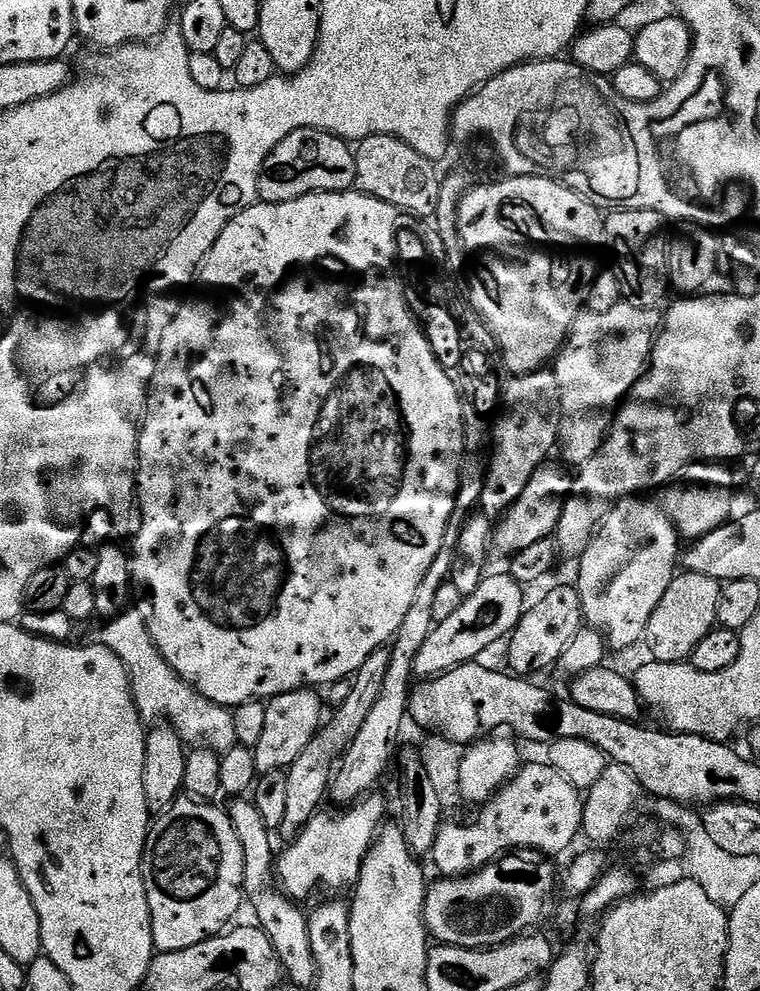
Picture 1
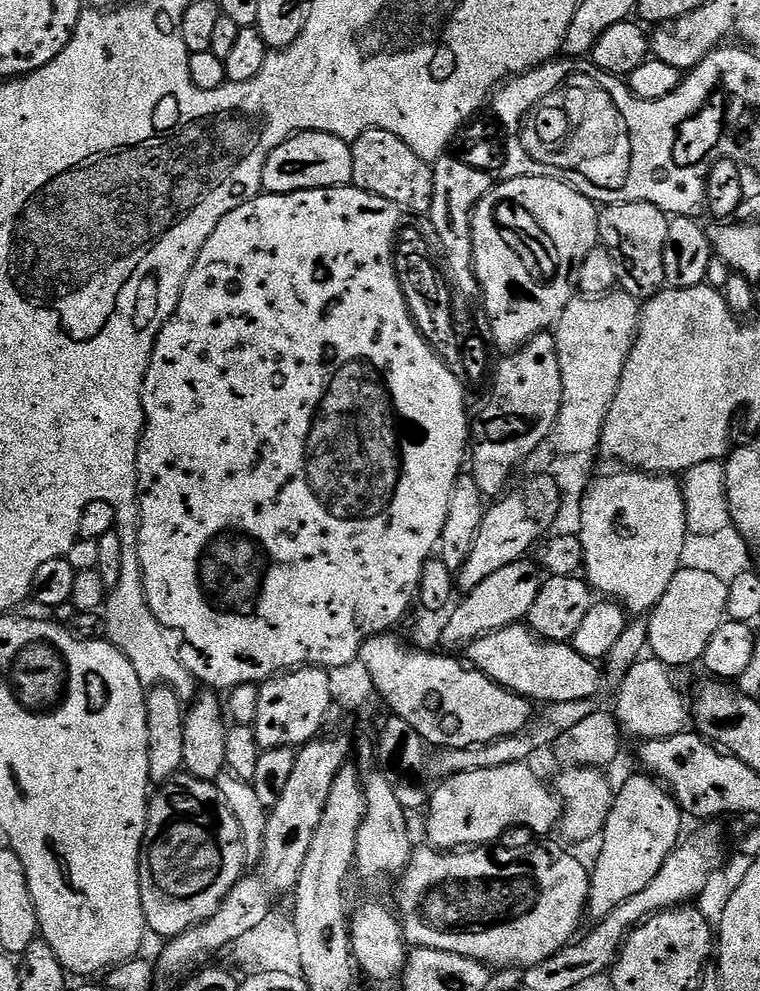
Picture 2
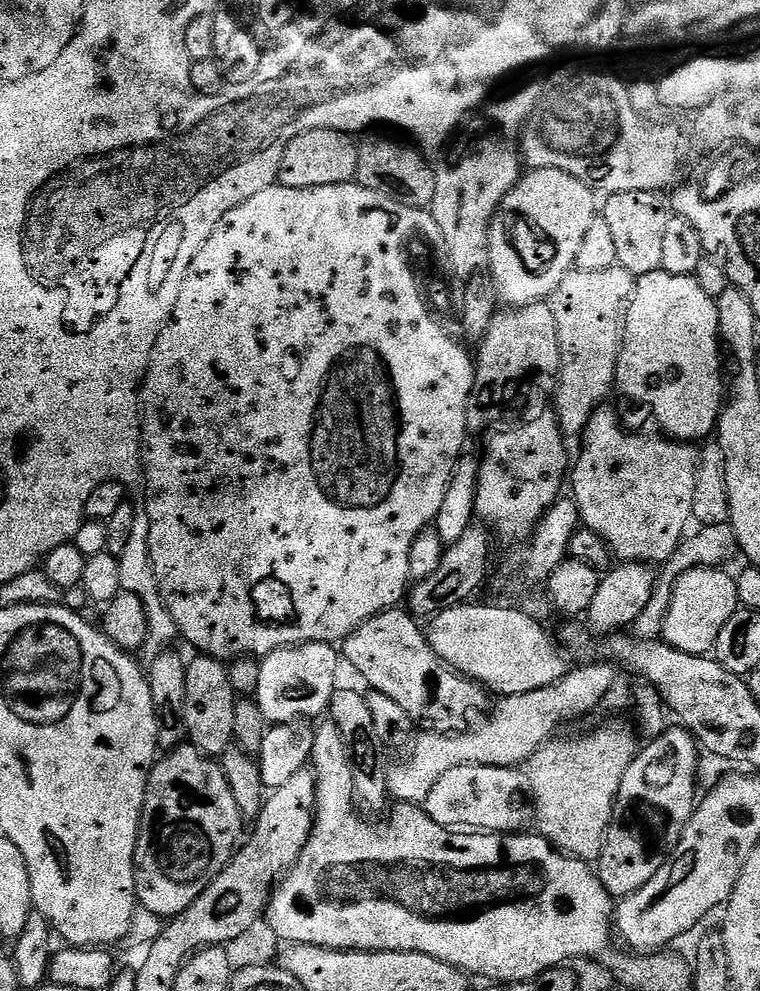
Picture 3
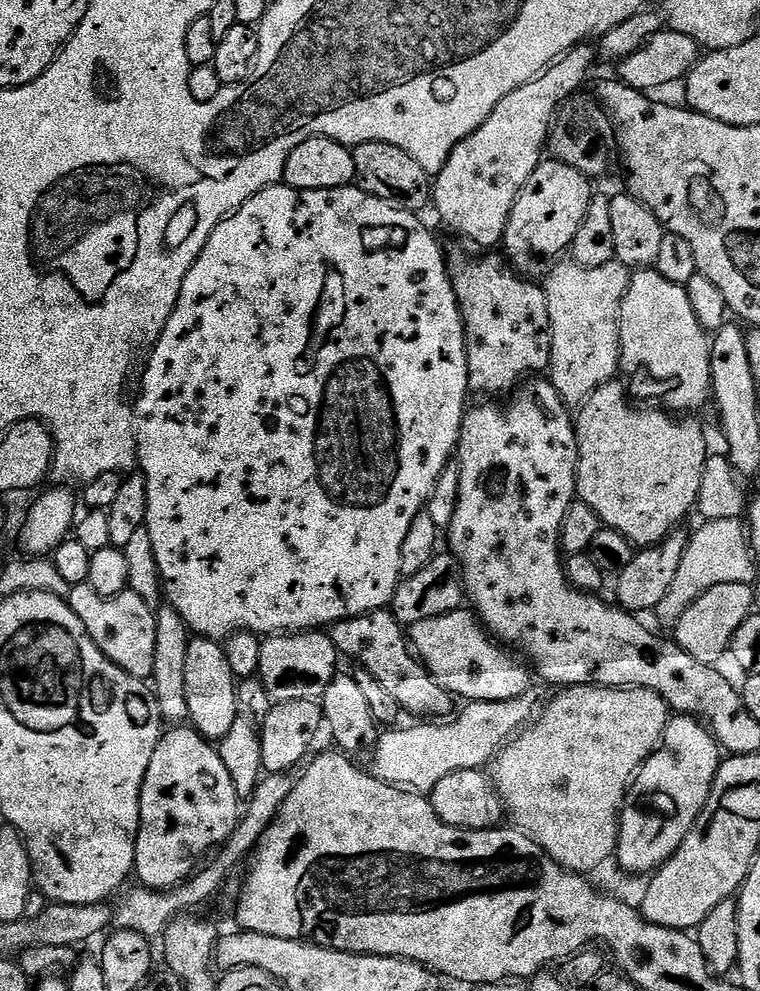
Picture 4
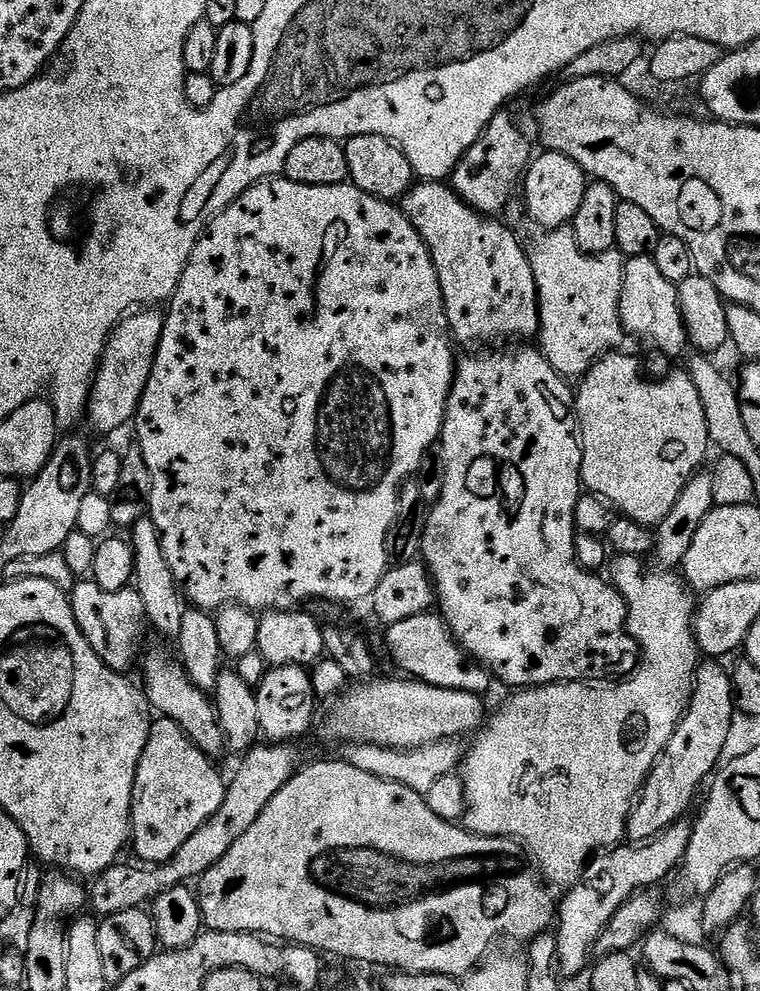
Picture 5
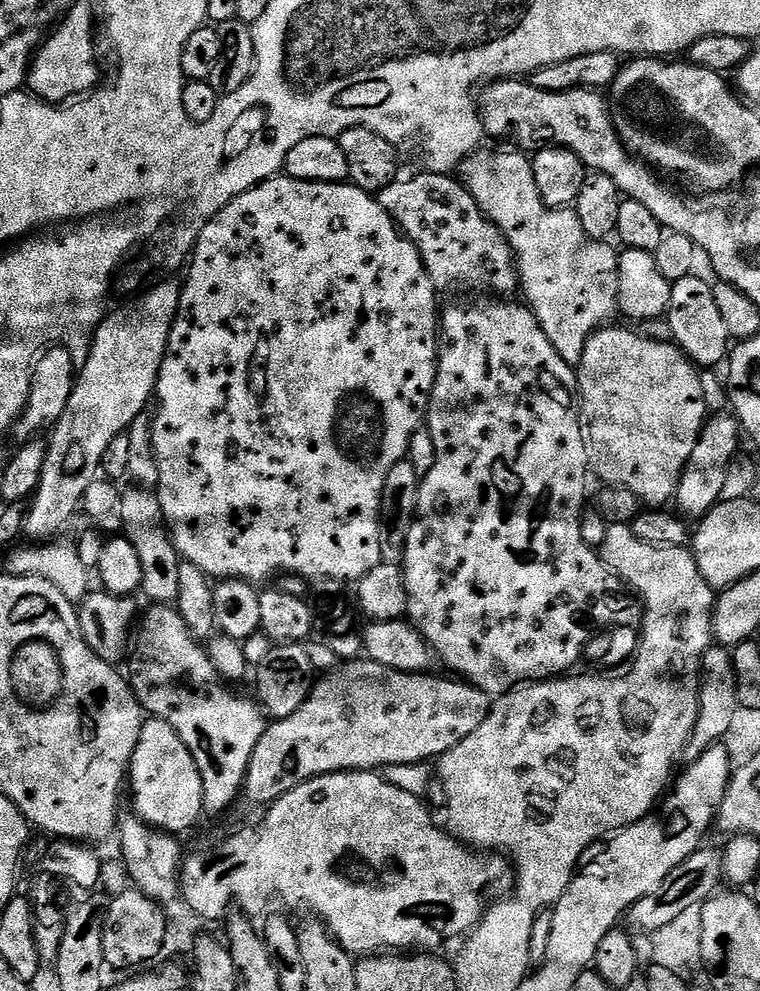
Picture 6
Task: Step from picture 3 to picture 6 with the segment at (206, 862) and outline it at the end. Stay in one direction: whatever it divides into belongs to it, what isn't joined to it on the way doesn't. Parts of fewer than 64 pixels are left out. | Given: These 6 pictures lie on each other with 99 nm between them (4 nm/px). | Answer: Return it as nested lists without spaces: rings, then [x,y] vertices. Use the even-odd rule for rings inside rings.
[[[155,718],[145,719],[142,726],[142,734],[138,734],[138,746],[134,746],[134,754],[132,755],[132,767],[130,769],[130,788],[132,784],[132,800],[134,810],[137,815],[140,815],[151,828],[159,828],[162,832],[170,832],[173,834],[181,834],[180,832],[188,832],[200,820],[200,815],[205,815],[204,807],[204,791],[202,790],[202,774],[198,774],[198,766],[194,766],[194,758],[190,758],[190,750],[186,750],[186,742],[182,742],[182,738],[178,738],[178,734],[174,734],[174,726],[170,726],[166,722]]]

